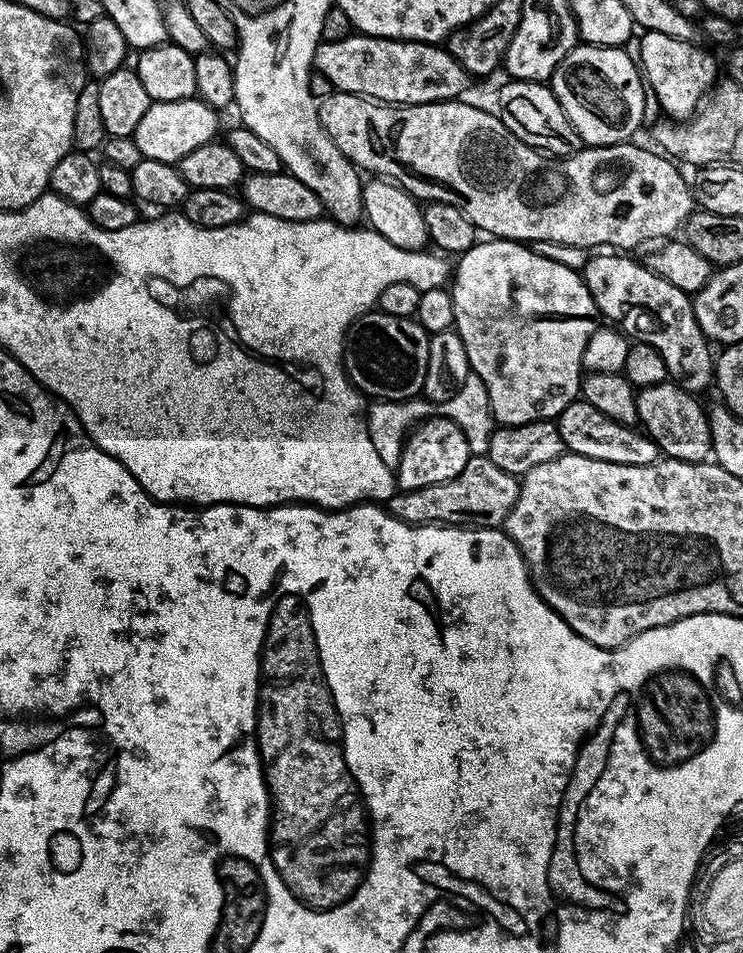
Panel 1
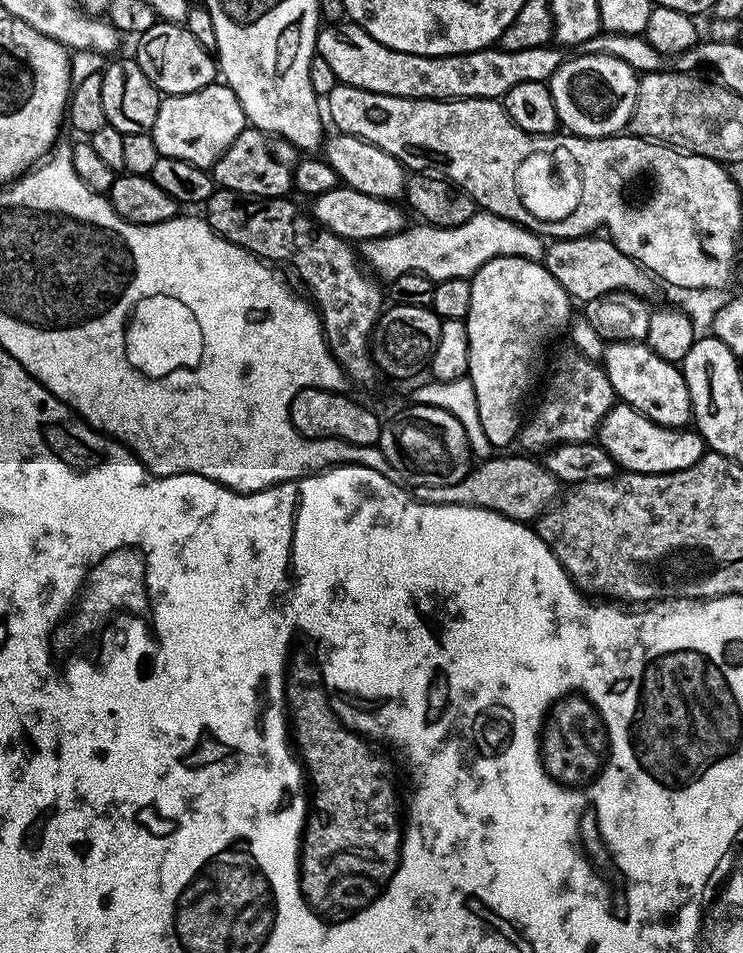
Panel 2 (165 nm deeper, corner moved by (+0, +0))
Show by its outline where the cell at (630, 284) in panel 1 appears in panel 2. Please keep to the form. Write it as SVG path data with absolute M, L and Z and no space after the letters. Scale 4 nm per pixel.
M585 234L567 240L552 240L542 263L576 302L587 302L608 292L632 292L641 298L652 298L657 281L635 260L622 254L611 240L600 238L596 234Z

